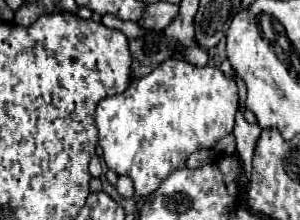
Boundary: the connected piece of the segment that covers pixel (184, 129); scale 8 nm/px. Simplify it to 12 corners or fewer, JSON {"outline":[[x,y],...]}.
{"outline":[[165,60],[97,106],[109,170],[147,198],[233,132],[235,80]]}

